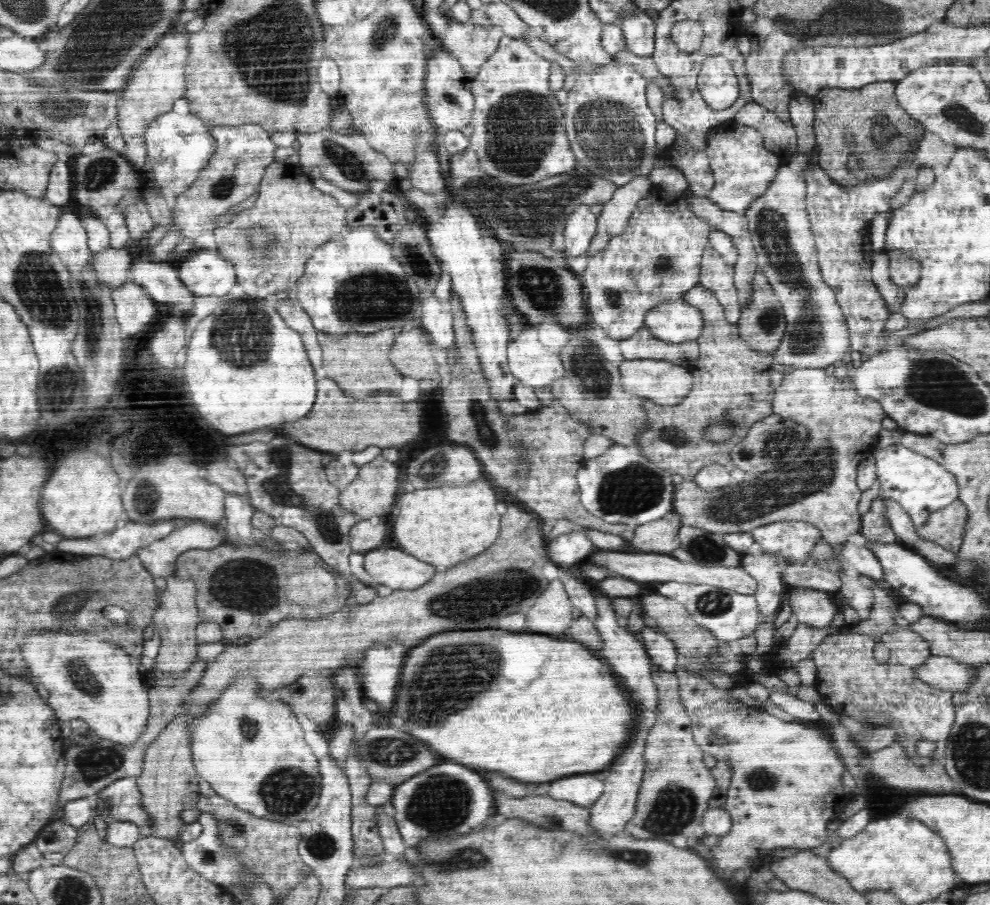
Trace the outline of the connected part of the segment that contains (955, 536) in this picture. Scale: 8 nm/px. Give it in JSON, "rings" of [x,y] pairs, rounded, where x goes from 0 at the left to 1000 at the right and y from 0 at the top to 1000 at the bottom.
{"rings":[[[968,550],[962,557],[943,565],[925,589],[938,603],[947,601],[952,606],[967,611],[975,591],[975,579],[979,573],[976,558]]]}

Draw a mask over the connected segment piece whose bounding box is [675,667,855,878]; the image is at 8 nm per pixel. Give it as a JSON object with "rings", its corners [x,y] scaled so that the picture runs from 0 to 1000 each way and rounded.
{"rings":[[[688,737],[682,744],[701,820],[711,833],[731,840],[741,849],[730,888],[739,904],[739,916],[728,925],[725,935],[712,937],[721,959],[735,970],[749,959],[745,948],[754,944],[752,937],[756,935],[778,944],[786,937],[819,939],[834,931],[836,919],[855,888],[863,884],[864,875],[855,871],[855,844],[830,796],[793,797],[774,786],[762,791],[749,789],[747,776],[733,771],[735,766],[716,751]]]}

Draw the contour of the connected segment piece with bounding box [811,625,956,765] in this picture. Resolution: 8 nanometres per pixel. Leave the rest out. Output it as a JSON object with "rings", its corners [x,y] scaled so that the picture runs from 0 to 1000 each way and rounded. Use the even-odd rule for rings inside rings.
{"rings":[[[864,691],[855,692],[843,702],[836,702],[828,710],[826,718],[820,718],[820,729],[826,738],[824,760],[832,773],[844,787],[857,787],[857,790],[883,788],[897,788],[894,793],[899,794],[895,803],[902,804],[906,814],[903,820],[909,821],[915,832],[925,845],[933,845],[932,840],[925,832],[927,818],[939,818],[945,821],[939,842],[947,842],[954,835],[957,818],[965,798],[966,782],[962,777],[963,765],[944,761],[927,749],[926,741],[937,731],[939,725],[939,710],[931,702],[919,695],[907,693],[901,698],[891,703],[877,703],[865,701],[861,697]],[[891,709],[897,716],[899,725],[893,734],[889,734],[883,726],[883,716]]]}

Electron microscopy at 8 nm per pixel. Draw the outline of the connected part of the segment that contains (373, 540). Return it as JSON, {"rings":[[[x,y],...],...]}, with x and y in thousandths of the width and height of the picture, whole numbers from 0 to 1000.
{"rings":[[[376,570],[363,575],[355,585],[353,600],[358,610],[369,610],[386,601],[390,592],[390,579],[386,571]]]}

